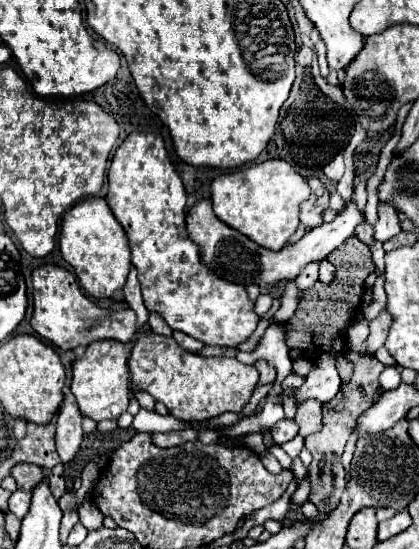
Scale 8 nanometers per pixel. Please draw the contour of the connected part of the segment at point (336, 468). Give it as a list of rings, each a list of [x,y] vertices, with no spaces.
[[[349,352],[349,358],[355,364],[353,378],[341,386],[339,396],[335,396],[335,400],[331,400],[329,404],[323,404],[323,428],[321,428],[321,432],[305,438],[305,446],[313,454],[313,462],[309,466],[309,482],[311,482],[309,500],[317,508],[327,508],[327,512],[335,510],[335,506],[339,504],[339,498],[345,490],[345,468],[341,464],[341,454],[343,454],[345,442],[351,434],[351,428],[355,428],[355,420],[371,406],[373,394],[379,388],[379,374],[385,368],[373,356],[359,356],[355,352]]]

